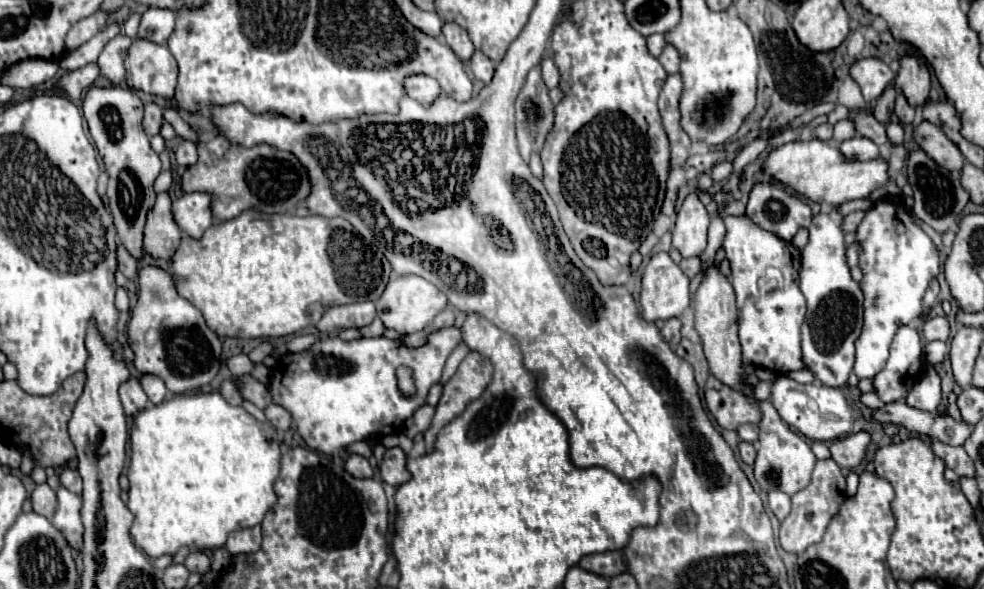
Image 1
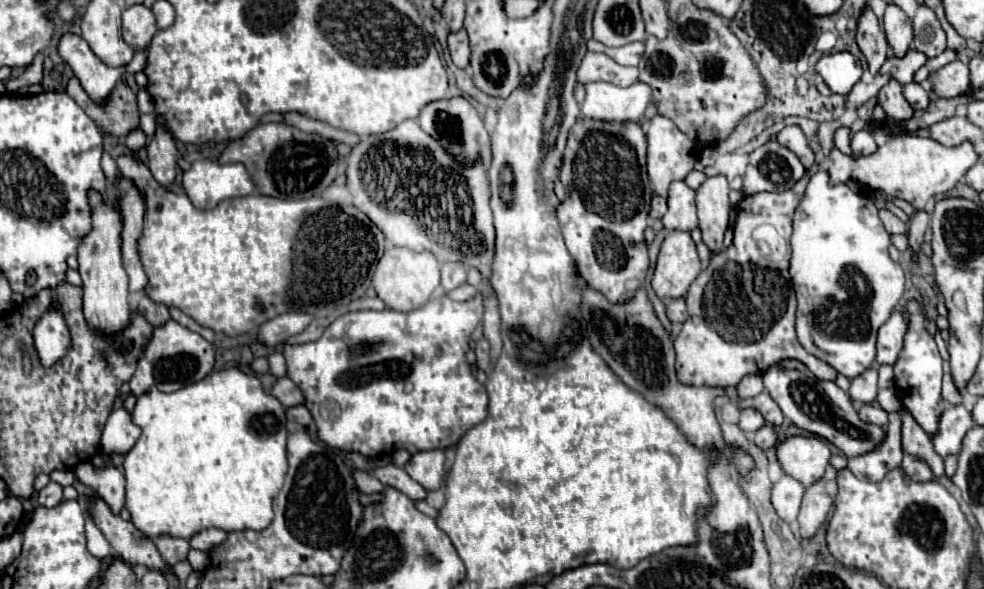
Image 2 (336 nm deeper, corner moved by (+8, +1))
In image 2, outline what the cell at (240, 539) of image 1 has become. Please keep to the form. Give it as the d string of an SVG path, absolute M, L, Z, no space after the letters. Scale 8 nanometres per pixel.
M204 529L204 531L196 533L190 539L190 545L192 545L192 549L210 551L212 547L218 547L224 539L226 539L226 531L222 531L222 529Z

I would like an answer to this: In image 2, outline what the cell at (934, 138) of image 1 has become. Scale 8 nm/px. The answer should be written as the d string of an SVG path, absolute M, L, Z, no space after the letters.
M890 79L878 93L878 103L886 111L886 115L894 121L906 121L914 115L908 101L902 95L902 85L896 79Z

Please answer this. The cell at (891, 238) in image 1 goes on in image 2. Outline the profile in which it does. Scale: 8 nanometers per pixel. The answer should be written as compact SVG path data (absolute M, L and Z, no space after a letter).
M868 369L866 373L862 373L862 377L852 379L848 395L854 401L860 401L860 403L872 403L872 401L876 401L876 395L878 395L876 379L878 379L876 369Z

